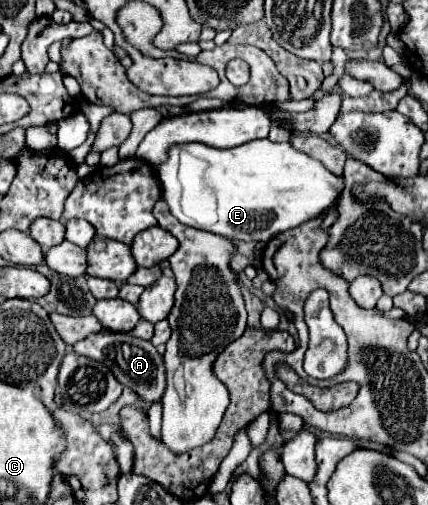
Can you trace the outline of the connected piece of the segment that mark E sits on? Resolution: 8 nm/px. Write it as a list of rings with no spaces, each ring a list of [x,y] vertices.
[[[255,140],[243,146],[215,150],[213,146],[203,146],[201,142],[191,142],[185,146],[189,154],[205,162],[201,174],[201,208],[199,224],[185,216],[179,206],[181,186],[177,180],[179,168],[179,146],[171,146],[167,160],[155,166],[155,174],[161,184],[161,198],[169,204],[169,210],[185,226],[207,230],[229,240],[261,242],[267,244],[275,234],[295,228],[331,208],[331,204],[343,192],[343,178],[331,174],[323,164],[311,156],[295,150],[289,142]]]

